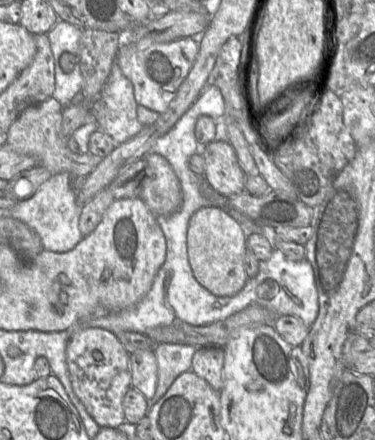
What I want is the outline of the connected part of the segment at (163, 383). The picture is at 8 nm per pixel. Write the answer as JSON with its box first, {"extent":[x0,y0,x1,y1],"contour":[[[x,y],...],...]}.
{"extent":[150,343,195,403],"contour":[[[158,343],[154,354],[158,366],[158,380],[154,397],[150,403],[157,402],[169,389],[174,380],[183,372],[191,370],[195,346]]]}

